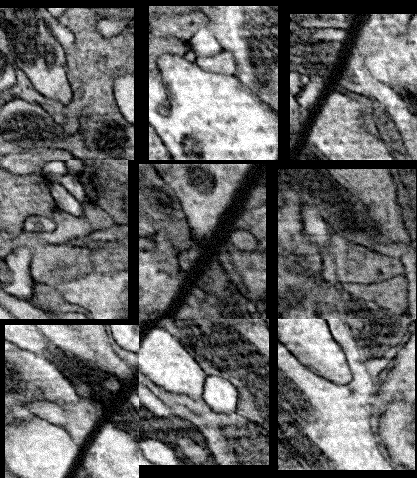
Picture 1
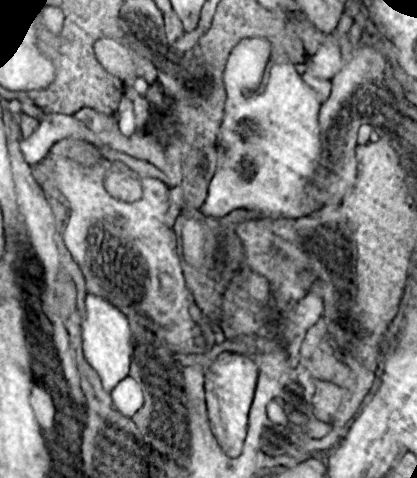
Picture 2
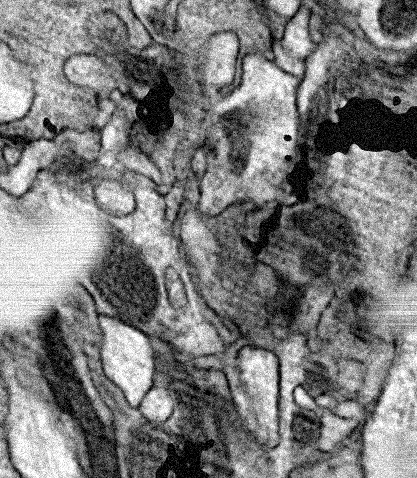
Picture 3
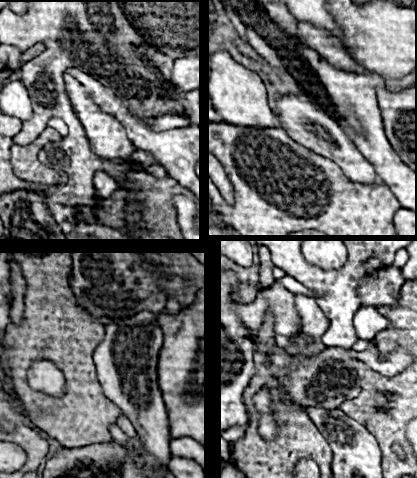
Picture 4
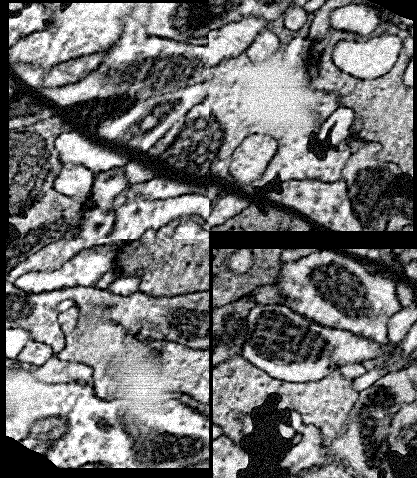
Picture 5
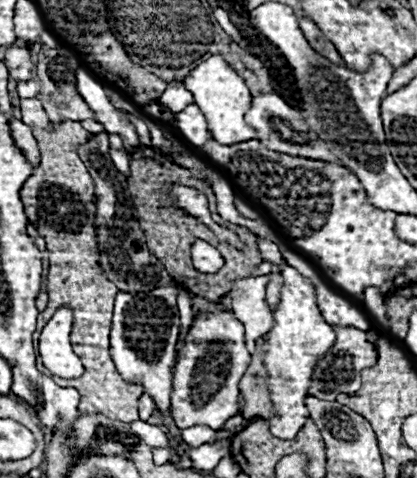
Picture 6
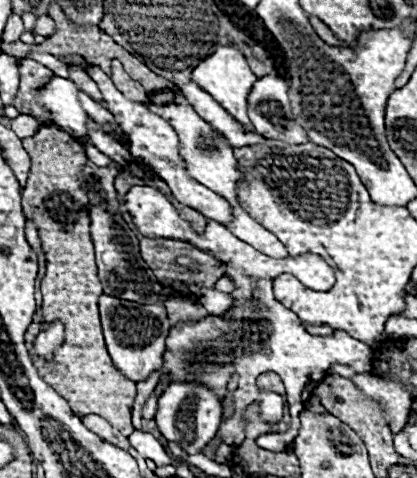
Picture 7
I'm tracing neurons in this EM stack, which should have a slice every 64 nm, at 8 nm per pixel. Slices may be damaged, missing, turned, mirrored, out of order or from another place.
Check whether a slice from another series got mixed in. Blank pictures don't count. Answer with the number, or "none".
none

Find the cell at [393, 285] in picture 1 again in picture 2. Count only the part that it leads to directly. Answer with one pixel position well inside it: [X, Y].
[329, 397]

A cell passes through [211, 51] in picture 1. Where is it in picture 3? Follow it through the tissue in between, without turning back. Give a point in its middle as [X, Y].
[297, 43]

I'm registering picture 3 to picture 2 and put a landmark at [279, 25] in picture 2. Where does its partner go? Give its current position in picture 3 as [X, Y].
[243, 16]

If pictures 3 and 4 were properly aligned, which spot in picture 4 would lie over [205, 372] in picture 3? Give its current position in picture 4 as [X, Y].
[157, 114]

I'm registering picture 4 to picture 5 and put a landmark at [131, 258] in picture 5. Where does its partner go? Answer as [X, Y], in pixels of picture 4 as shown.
[126, 173]

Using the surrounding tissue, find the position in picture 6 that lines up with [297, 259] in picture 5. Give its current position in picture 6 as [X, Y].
[230, 309]

